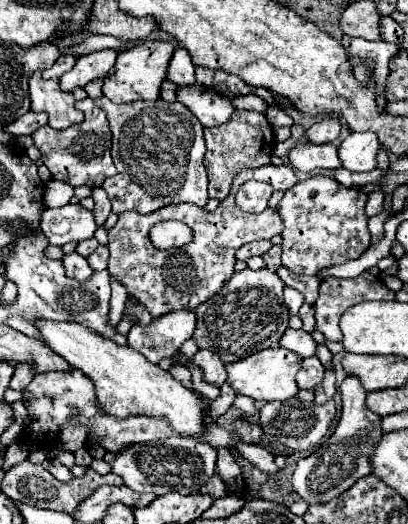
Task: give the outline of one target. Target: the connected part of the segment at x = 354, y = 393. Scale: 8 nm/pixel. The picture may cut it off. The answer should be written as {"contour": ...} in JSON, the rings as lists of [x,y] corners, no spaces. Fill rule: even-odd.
{"contour":[[[347,376],[343,380],[341,398],[343,410],[333,436],[311,456],[301,458],[293,472],[293,490],[309,504],[329,502],[343,490],[351,488],[361,476],[367,476],[371,472],[371,454],[375,452],[375,446],[383,436],[381,416],[373,414],[367,408],[367,390],[361,386],[361,380],[357,376]]]}

